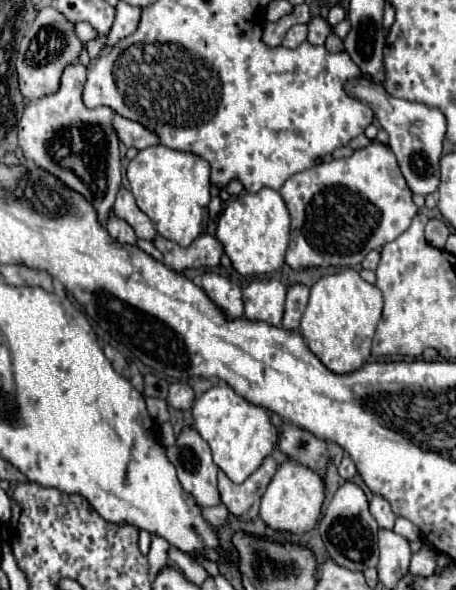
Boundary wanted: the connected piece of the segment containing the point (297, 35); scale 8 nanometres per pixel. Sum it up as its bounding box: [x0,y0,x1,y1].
[283,24,307,48]

